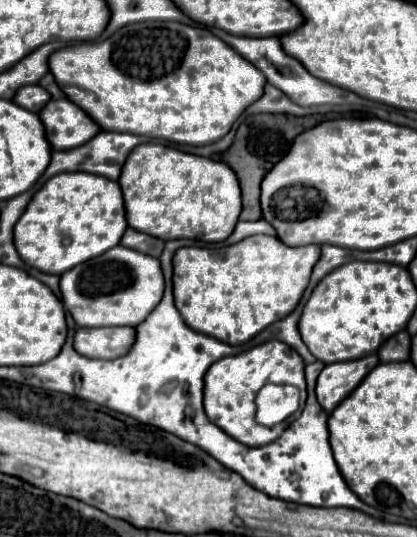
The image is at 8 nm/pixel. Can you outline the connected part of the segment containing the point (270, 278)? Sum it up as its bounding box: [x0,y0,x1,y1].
[173,235,319,345]

